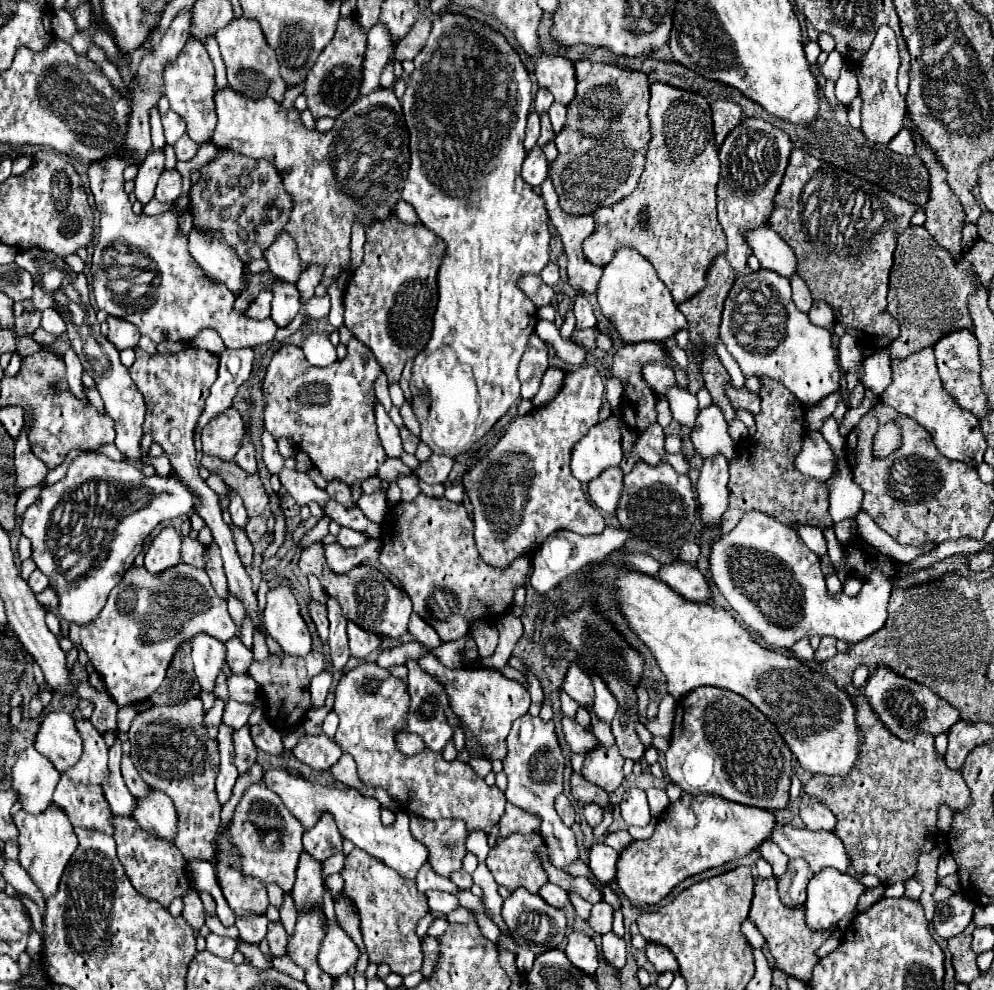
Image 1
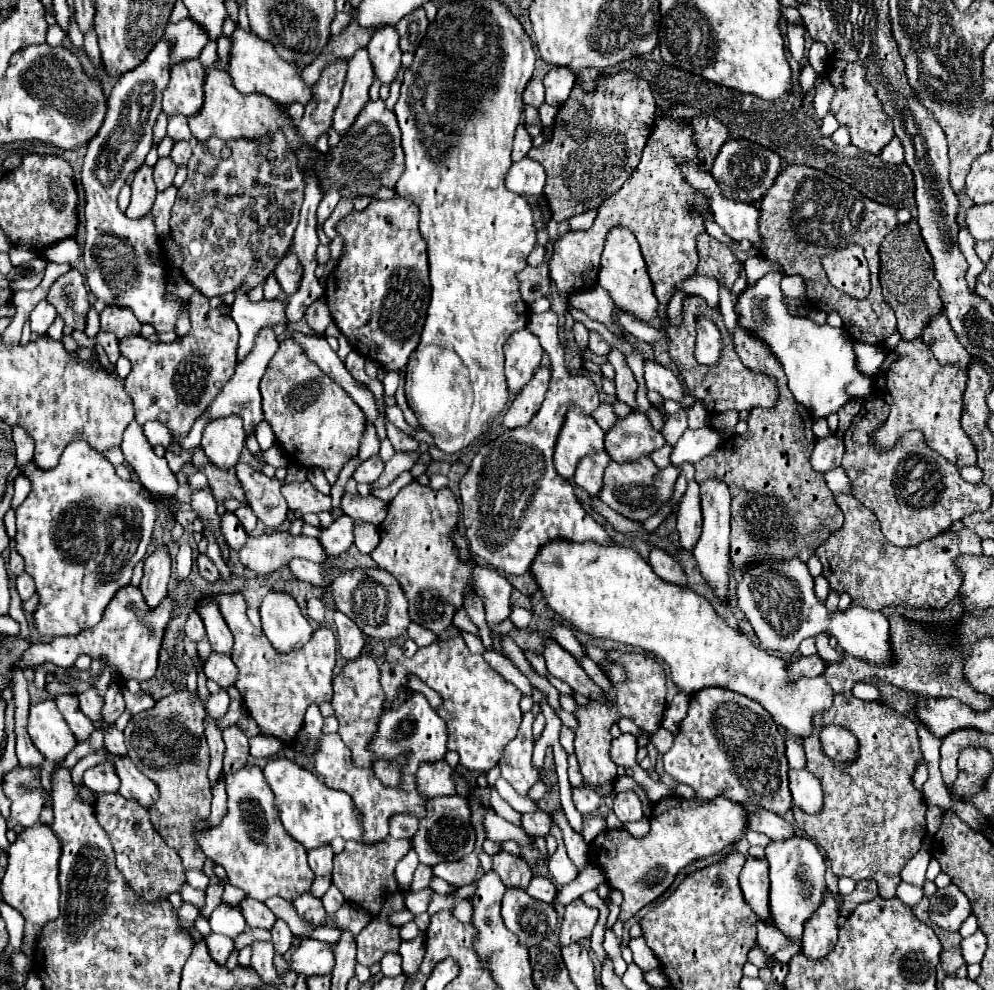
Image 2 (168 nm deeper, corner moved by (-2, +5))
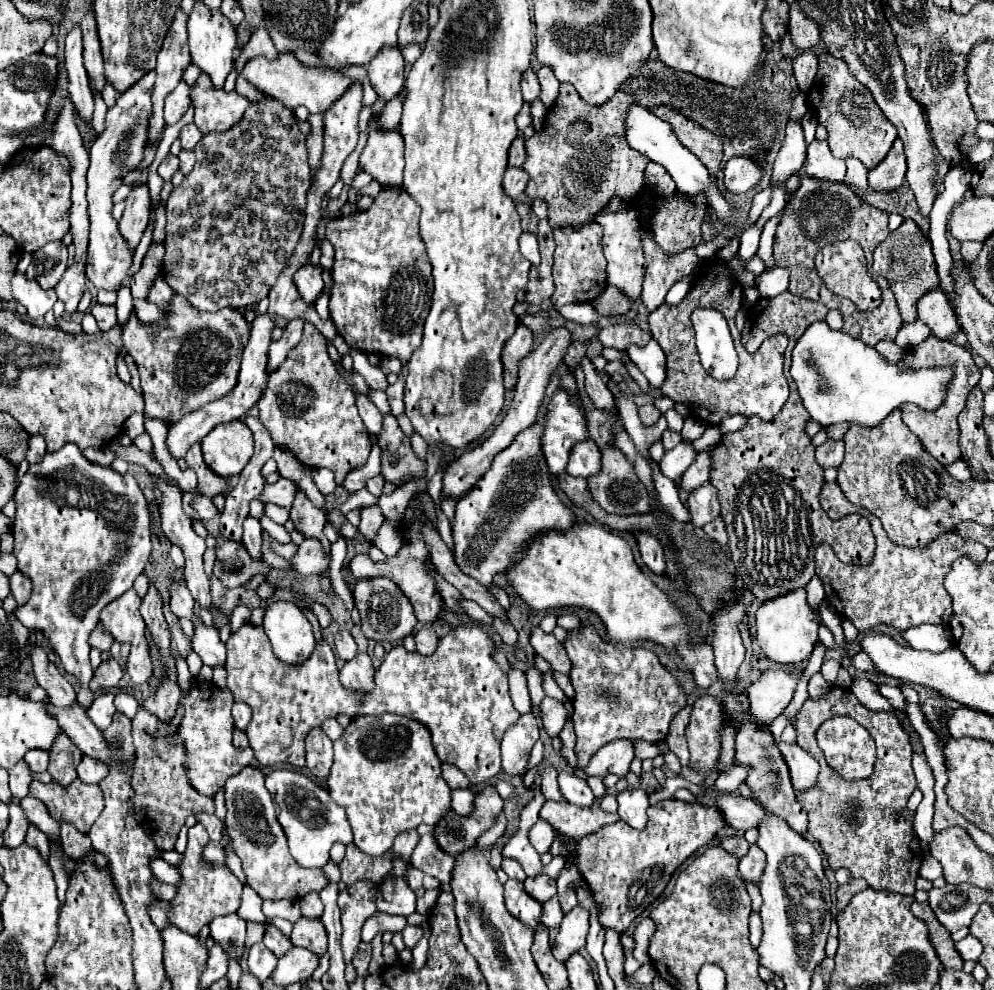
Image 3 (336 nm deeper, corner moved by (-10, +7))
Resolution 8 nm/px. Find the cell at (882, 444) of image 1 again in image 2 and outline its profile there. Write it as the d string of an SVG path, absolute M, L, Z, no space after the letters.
M916 338L912 342L900 340L898 346L886 354L886 360L882 362L876 378L876 388L882 388L884 384L880 398L884 398L890 406L890 416L882 426L878 426L878 430L874 430L874 446L888 451L898 442L902 432L922 430L926 444L932 450L940 452L948 462L956 466L976 464L978 452L974 450L974 442L966 438L966 432L960 424L966 378L966 370L950 364L942 366L934 358L932 350L922 342L922 338Z

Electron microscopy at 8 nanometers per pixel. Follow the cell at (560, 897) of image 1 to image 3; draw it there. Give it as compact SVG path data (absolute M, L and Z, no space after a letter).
M544 874L524 880L524 890L538 902L546 902L556 896L556 882Z

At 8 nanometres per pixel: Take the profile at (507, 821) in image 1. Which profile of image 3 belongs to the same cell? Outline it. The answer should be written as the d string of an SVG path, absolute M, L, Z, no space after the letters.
M546 800L540 810L540 818L550 822L554 830L570 842L576 842L606 824L618 822L618 814L604 812L598 802L594 802L590 808L578 808L568 802Z

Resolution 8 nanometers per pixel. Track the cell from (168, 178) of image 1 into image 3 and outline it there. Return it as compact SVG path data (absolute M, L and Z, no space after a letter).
M168 154L168 156L162 160L162 164L160 164L160 168L158 168L158 174L162 176L162 180L170 180L176 170L178 170L178 158L172 156L172 154Z

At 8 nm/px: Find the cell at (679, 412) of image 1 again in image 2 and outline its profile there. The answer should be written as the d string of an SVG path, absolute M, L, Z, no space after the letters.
M652 360L644 362L644 378L646 378L648 390L660 392L664 398L680 402L686 396L686 388L682 386L682 382L672 374L672 370L664 368L658 362L652 362Z

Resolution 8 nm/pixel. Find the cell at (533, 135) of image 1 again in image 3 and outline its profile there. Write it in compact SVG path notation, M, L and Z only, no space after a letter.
M516 138L508 150L508 166L520 166L526 158L524 150L524 138Z

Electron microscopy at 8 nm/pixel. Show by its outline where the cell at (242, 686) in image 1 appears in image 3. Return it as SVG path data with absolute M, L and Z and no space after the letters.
M194 612L192 616L194 624L194 636L192 636L192 650L202 658L206 666L218 666L226 662L226 646L218 638L218 630L212 626L206 626L202 618Z

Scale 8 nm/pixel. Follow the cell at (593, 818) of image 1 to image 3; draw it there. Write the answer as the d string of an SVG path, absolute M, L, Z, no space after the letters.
M558 772L558 786L560 786L560 794L570 804L586 808L596 800L586 780L572 772Z

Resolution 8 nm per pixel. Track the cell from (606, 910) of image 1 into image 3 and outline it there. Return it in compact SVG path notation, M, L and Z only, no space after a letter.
M576 906L572 912L564 916L560 924L558 936L552 946L554 958L566 962L574 952L586 946L586 934L588 934L588 912Z

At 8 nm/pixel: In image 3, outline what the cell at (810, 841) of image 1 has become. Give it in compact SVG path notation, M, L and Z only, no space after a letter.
M718 794L714 798L716 808L722 812L726 824L736 830L756 828L756 824L766 816L758 802L744 800L738 794Z

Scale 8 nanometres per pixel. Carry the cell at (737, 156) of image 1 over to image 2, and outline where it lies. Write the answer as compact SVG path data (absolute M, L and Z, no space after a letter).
M736 138L734 142L728 140L722 144L720 154L714 160L712 174L722 194L726 194L726 198L740 198L746 204L754 204L762 200L766 190L774 184L780 166L782 166L782 158L770 148L758 146L756 142L746 142L746 138Z

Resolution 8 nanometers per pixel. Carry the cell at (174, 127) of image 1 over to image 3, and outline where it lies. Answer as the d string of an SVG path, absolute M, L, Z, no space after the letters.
M194 124L184 126L184 130L180 132L180 140L182 140L182 148L184 150L194 150L194 146L198 144L200 138L202 138L202 132Z

